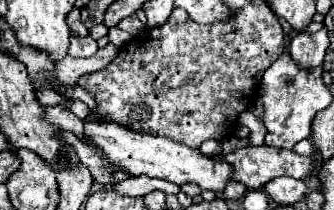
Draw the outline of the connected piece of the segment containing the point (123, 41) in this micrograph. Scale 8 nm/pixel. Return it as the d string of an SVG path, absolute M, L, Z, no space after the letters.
M110 28L110 32L108 32L108 36L110 36L110 42L112 42L114 46L118 46L118 48L122 48L122 46L126 46L126 44L128 44L132 39L130 34L128 34L124 30L121 30L120 28Z

